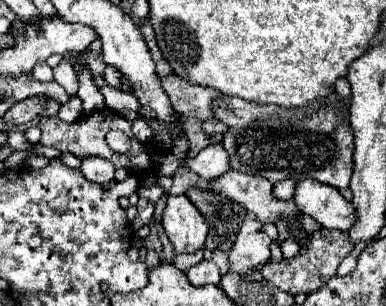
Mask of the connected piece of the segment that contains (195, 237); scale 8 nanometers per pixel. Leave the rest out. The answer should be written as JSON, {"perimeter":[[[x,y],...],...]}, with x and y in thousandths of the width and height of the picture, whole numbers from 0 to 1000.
{"perimeter":[[[435,641],[420,739],[456,830],[518,817],[539,771],[539,732],[528,725],[528,706],[482,641]]]}

